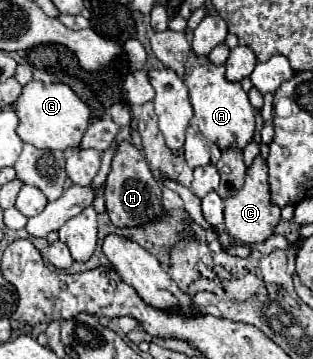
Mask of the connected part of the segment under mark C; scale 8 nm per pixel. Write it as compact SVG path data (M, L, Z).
M256 157L246 171L244 187L224 201L224 225L228 233L240 243L262 243L274 235L276 225L280 223L280 207L272 205L268 189L268 167L262 157Z

